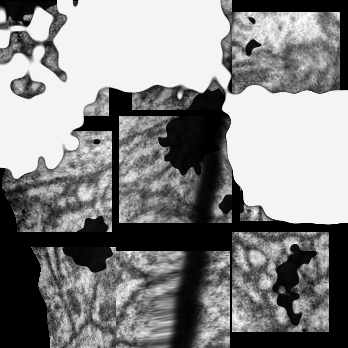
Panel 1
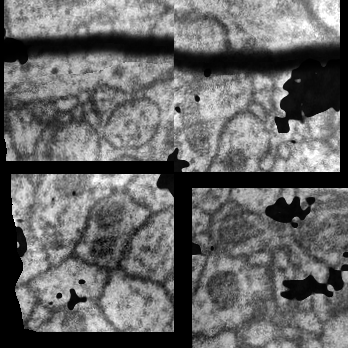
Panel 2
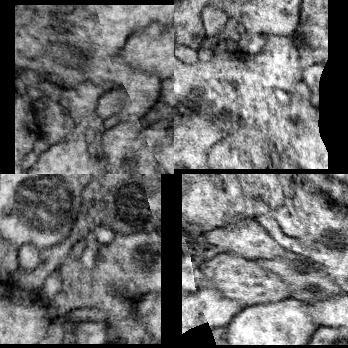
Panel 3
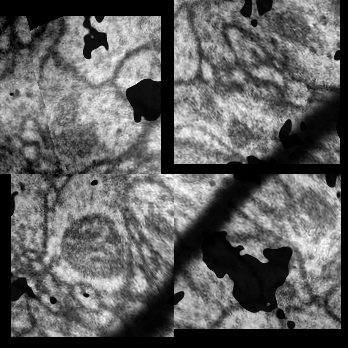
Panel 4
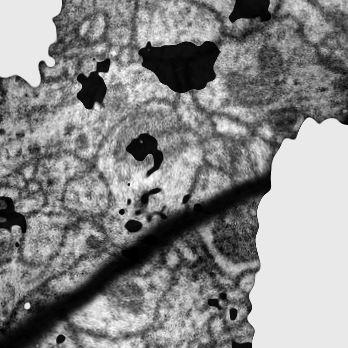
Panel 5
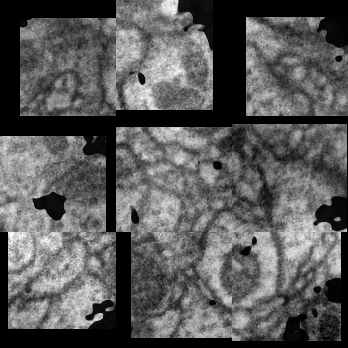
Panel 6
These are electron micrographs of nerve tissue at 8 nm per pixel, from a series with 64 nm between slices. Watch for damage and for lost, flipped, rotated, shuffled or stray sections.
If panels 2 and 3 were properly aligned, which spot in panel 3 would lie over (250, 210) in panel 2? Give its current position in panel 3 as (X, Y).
(111, 191)

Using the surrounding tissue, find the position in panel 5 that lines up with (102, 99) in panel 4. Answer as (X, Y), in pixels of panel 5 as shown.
(235, 58)

